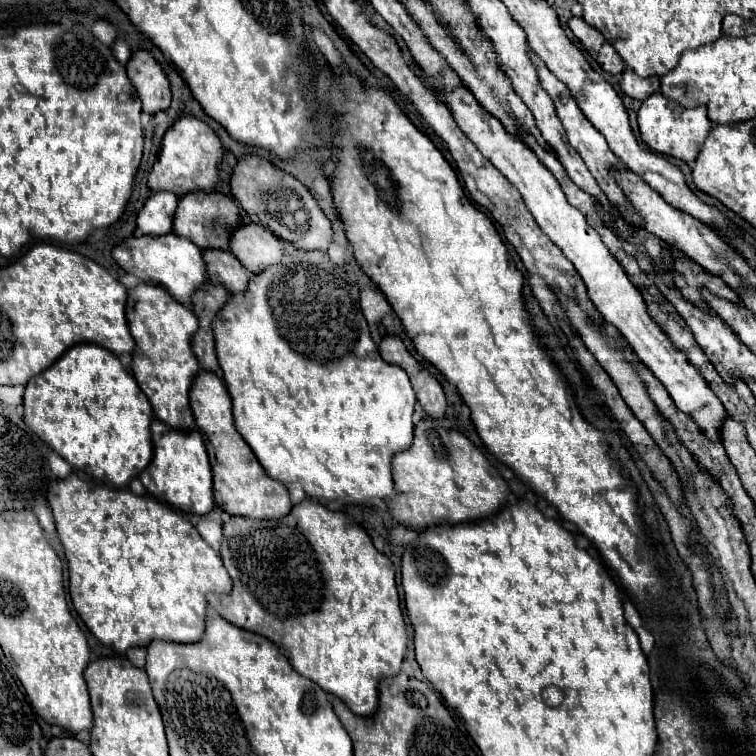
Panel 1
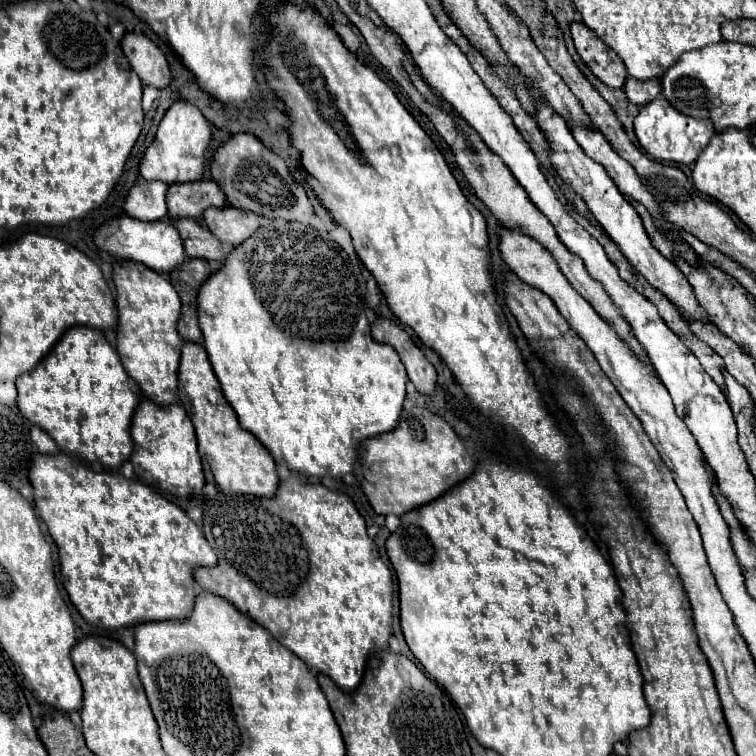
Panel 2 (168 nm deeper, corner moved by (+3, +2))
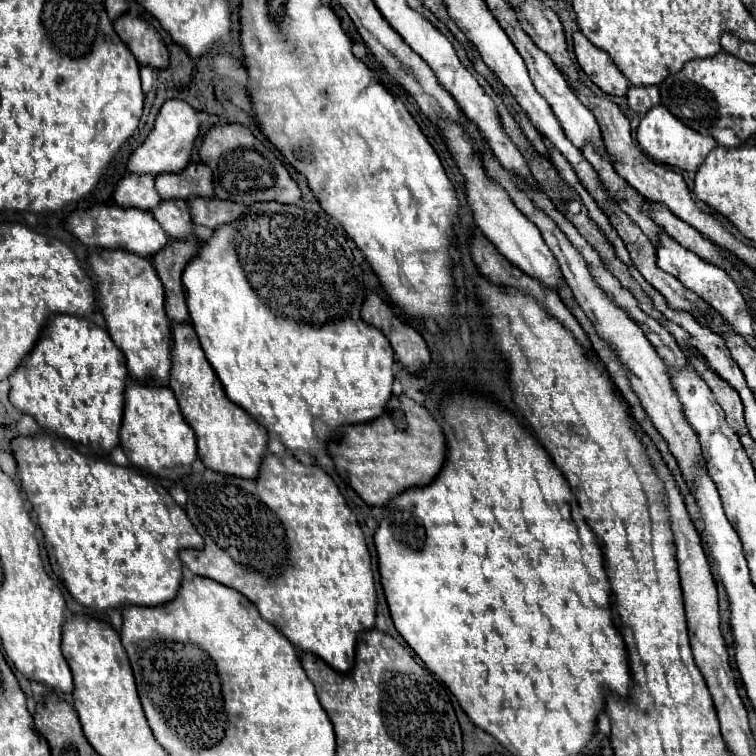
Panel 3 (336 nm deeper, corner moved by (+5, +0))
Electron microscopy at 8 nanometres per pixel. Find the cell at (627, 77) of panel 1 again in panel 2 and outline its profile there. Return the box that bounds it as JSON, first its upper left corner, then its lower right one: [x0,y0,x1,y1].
[624,76,662,106]

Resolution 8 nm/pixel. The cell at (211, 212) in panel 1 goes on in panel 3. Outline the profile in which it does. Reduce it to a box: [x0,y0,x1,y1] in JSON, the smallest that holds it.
[156,164,214,200]

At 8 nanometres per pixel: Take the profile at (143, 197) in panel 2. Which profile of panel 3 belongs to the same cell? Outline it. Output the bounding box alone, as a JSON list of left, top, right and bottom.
[114,174,162,212]

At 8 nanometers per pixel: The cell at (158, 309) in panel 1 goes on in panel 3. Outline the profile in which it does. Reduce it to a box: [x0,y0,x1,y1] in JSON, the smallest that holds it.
[90,250,172,386]

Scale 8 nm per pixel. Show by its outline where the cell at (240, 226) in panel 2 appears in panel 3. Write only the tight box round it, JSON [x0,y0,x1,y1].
[190,198,242,230]

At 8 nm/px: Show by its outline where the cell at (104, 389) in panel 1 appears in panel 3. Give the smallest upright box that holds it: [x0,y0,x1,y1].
[8,314,128,456]

